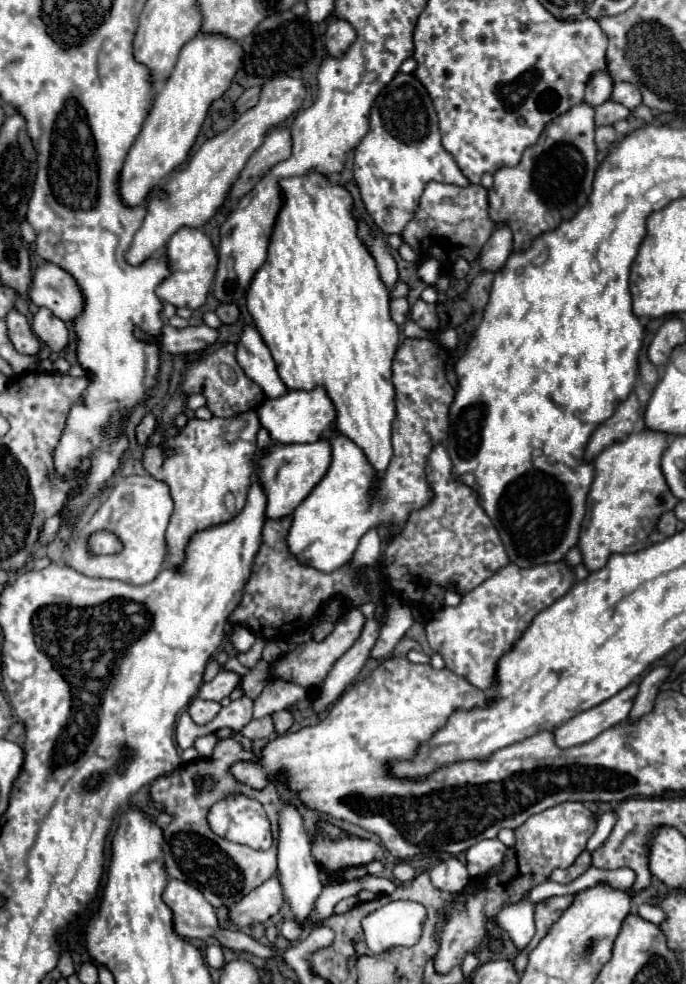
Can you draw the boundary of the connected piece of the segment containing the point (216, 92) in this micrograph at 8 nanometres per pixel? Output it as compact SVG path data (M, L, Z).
M198 34L180 50L174 72L156 92L152 108L120 172L120 198L124 206L134 208L144 204L148 194L160 182L164 182L164 178L176 166L180 166L186 160L210 104L228 90L240 66L240 58L240 44L216 34Z

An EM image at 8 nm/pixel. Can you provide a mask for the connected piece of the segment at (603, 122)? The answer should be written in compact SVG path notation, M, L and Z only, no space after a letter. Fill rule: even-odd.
M610 100L600 104L600 106L596 106L594 112L596 112L596 116L594 116L596 126L614 126L618 120L628 118L628 114L630 114L628 108L624 108L622 104L610 102Z

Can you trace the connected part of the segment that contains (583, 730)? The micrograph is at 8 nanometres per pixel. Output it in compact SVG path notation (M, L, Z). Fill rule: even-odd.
M630 684L606 702L576 714L572 720L554 728L554 740L558 748L580 746L592 742L604 730L628 720L628 712L636 698L638 684Z

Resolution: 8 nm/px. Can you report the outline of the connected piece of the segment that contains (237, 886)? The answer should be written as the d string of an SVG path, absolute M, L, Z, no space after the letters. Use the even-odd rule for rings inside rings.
M226 738L218 742L218 746L214 748L214 754L206 758L206 762L204 758L200 758L196 762L184 764L172 774L158 778L150 786L150 798L154 806L160 812L168 812L172 816L172 822L164 828L164 844L162 844L166 874L170 878L182 880L198 888L214 908L230 906L232 902L238 902L244 894L252 892L256 886L266 882L266 878L272 878L276 874L276 852L278 852L276 842L278 842L278 814L280 814L278 790L276 786L268 786L262 792L256 792L236 782L228 772L232 762L254 760L254 758L256 756L248 750L242 750L242 746L234 738ZM196 776L208 778L200 794L196 792L196 786L194 786ZM254 792L256 792L256 800L264 804L264 810L272 822L272 832L274 832L274 844L270 850L264 850L264 852L258 852L254 848L246 848L242 844L234 844L226 838L216 836L210 830L210 824L206 822L206 814L210 806L214 806L214 802L220 802L228 794L254 794ZM238 874L242 882L238 882Z

